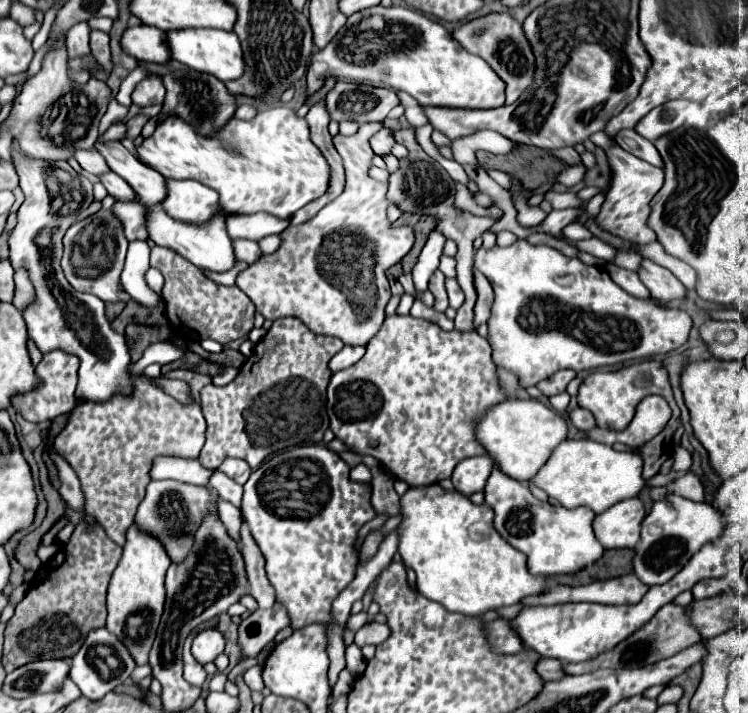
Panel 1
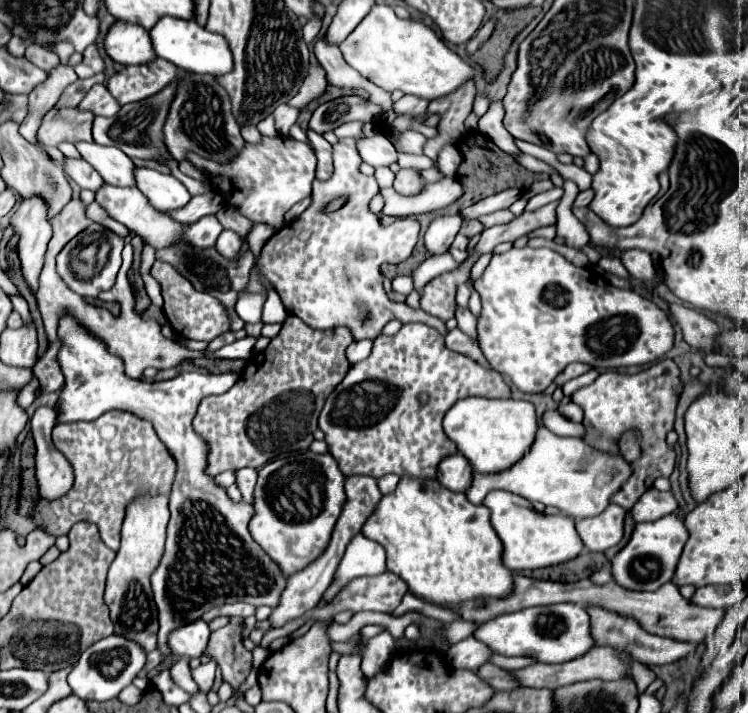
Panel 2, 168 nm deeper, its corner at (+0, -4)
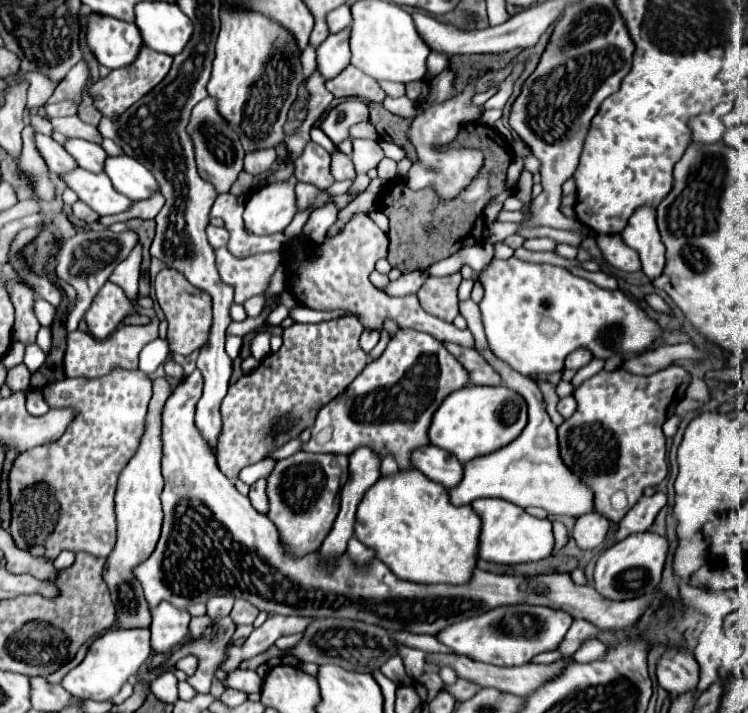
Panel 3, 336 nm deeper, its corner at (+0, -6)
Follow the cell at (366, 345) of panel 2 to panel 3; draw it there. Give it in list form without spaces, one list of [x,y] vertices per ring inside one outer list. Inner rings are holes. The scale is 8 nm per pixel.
[[[365,330],[363,334],[361,334],[361,342],[359,342],[359,346],[363,348],[363,352],[371,352],[373,348],[375,348],[375,344],[379,342],[379,332],[377,330]]]

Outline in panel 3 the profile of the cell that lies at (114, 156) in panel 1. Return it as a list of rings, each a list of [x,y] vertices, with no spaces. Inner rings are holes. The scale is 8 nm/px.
[[[67,140],[63,148],[77,160],[81,168],[95,174],[103,172],[103,160],[107,160],[107,152],[103,150],[103,146],[85,140]]]

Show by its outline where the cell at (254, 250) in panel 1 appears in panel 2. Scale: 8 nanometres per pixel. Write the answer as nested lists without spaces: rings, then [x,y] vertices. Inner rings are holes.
[[[223,230],[217,238],[217,244],[215,244],[217,252],[225,258],[235,258],[235,254],[239,252],[241,248],[241,238],[233,232],[233,230]]]

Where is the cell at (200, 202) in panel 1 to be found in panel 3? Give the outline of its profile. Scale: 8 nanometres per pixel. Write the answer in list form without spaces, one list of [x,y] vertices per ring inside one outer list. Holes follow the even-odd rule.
[[[109,156],[105,174],[111,178],[113,186],[131,200],[147,200],[161,192],[153,172],[129,156]]]

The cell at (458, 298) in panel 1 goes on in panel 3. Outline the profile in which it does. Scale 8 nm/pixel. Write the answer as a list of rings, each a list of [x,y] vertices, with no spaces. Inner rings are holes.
[[[479,348],[475,350],[495,368],[495,372],[499,372],[503,386],[519,392],[525,398],[529,406],[529,424],[525,426],[521,436],[515,438],[505,448],[493,452],[491,456],[481,456],[465,464],[465,474],[461,484],[449,492],[451,502],[455,506],[463,506],[479,498],[503,498],[521,508],[529,508],[529,506],[545,508],[549,514],[555,516],[579,518],[587,512],[593,512],[595,494],[591,492],[591,488],[587,488],[587,484],[583,484],[583,480],[579,480],[579,476],[575,476],[575,472],[571,472],[571,468],[567,468],[567,464],[563,464],[563,458],[559,456],[557,428],[549,420],[549,414],[545,410],[547,404],[539,386],[531,378],[515,372],[493,352],[479,350]]]

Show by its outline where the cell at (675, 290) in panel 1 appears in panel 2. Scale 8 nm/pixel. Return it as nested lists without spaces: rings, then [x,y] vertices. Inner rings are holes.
[[[623,250],[619,260],[629,270],[633,278],[639,280],[651,280],[655,278],[655,264],[651,260],[651,254],[645,250]]]

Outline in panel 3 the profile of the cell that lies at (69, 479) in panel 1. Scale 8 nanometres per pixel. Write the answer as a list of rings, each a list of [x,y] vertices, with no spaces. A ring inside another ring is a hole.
[[[31,390],[27,392],[27,410],[33,414],[33,416],[41,416],[43,412],[49,410],[43,394],[39,390]]]

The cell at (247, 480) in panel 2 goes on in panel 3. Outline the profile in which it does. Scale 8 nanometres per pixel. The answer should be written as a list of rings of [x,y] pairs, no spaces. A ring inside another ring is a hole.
[[[259,478],[255,484],[251,484],[249,490],[249,500],[253,504],[253,508],[261,514],[267,512],[267,494],[265,494],[265,478]]]

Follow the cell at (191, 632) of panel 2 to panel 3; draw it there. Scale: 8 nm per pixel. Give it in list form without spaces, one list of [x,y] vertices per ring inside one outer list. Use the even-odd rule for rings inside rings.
[[[161,602],[157,608],[151,608],[151,614],[151,648],[155,652],[165,654],[191,636],[191,614],[187,610],[179,610],[167,602]]]

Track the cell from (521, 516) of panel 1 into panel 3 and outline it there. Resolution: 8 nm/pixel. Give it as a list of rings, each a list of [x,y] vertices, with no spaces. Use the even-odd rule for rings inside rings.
[[[499,498],[475,500],[475,504],[471,506],[483,520],[483,532],[479,542],[479,556],[483,560],[495,564],[525,564],[525,562],[545,560],[553,554],[555,538],[553,538],[551,522],[547,518],[545,520],[535,518],[527,514],[523,508]]]

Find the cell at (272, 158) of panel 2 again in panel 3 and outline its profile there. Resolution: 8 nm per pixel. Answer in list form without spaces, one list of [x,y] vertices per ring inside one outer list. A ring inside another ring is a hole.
[[[295,176],[285,182],[273,182],[273,186],[261,186],[251,190],[245,202],[243,220],[253,234],[283,232],[293,220],[295,208]]]

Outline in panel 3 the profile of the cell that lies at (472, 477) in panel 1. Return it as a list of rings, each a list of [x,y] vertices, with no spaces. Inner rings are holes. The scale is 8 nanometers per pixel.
[[[425,446],[413,452],[413,464],[419,472],[435,482],[441,482],[447,490],[455,488],[455,484],[463,480],[463,464],[437,446]]]

